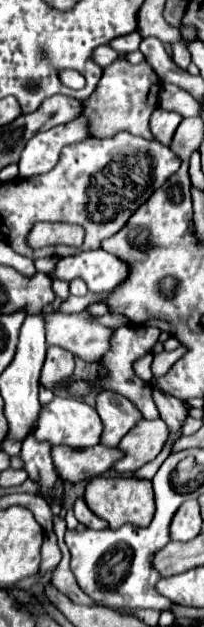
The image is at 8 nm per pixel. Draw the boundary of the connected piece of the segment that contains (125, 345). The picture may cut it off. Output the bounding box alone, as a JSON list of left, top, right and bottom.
[99,325,161,419]

